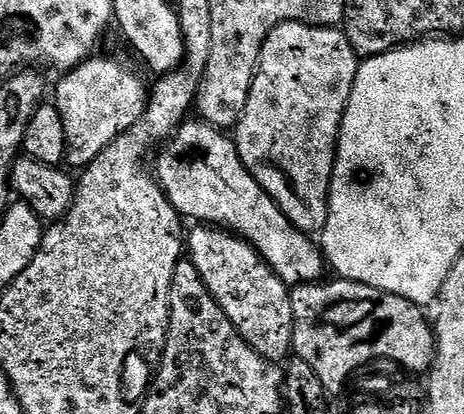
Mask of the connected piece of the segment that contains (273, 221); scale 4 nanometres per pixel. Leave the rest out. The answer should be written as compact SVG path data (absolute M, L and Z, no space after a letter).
M192 118L172 133L159 152L155 157L156 168L154 160L154 175L181 217L188 219L189 216L196 220L192 222L215 226L239 236L256 249L283 284L299 286L325 279L326 261L319 243L310 238L309 233L299 232L290 218L282 214L274 198L258 186L238 154L235 139L227 131Z

